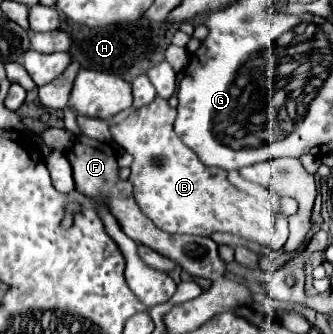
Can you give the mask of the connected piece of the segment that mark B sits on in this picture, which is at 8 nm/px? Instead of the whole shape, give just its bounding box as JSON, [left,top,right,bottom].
[110,96,274,244]

